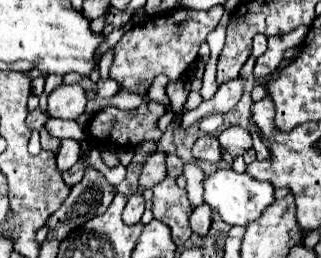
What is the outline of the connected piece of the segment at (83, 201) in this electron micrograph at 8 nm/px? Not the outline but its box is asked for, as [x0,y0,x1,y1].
[47,166,115,238]

